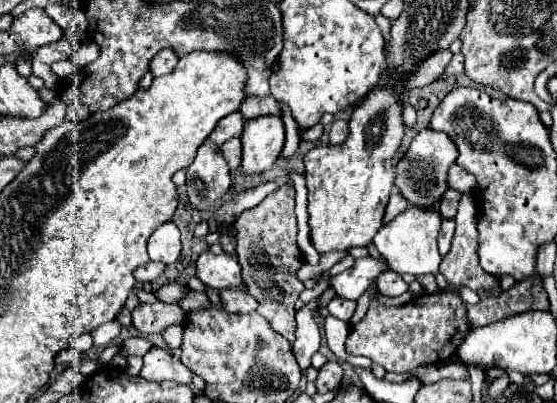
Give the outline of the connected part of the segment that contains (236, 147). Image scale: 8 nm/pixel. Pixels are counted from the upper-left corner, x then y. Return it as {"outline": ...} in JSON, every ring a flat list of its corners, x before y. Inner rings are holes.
{"outline":[[234,137,234,139,226,141,220,149,222,149,222,155,224,155,224,159,228,161,230,169,232,169,232,171,236,171,236,169,240,167,240,155,242,155,240,139,238,139,238,137]]}

